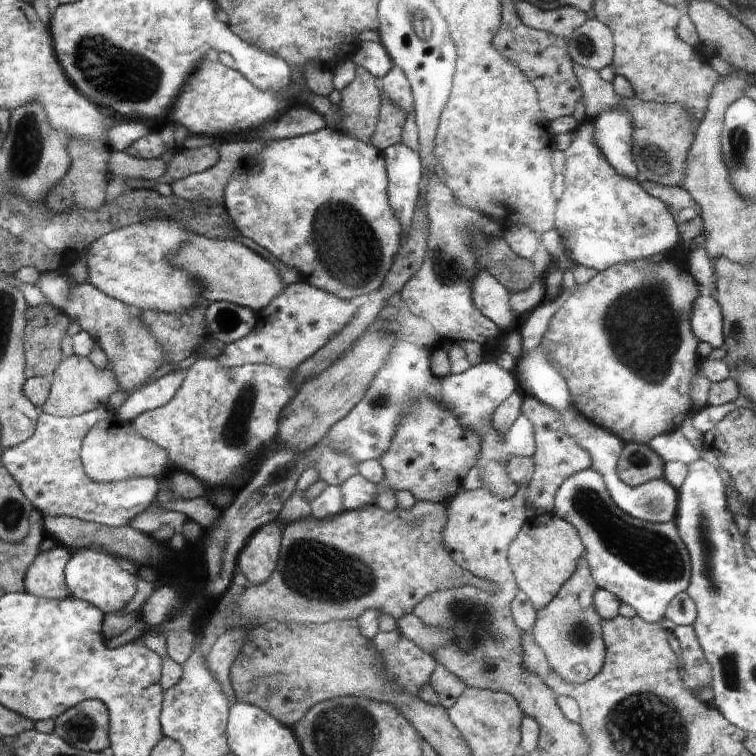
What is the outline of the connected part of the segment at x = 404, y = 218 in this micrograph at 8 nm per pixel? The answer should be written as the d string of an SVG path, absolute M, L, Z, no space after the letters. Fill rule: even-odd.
M401 142L388 146L382 153L388 168L390 204L401 220L403 232L406 232L422 194L422 158Z

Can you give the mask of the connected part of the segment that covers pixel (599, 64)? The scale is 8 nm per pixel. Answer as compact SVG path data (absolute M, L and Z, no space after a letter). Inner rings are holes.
M588 19L567 39L575 64L600 72L613 62L612 31L604 22Z

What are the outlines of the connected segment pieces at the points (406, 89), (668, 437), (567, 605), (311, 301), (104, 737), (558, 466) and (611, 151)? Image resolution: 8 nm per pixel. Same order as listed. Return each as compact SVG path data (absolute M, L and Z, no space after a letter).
M393 65L390 72L381 78L379 85L384 99L390 99L399 109L405 112L405 116L413 112L415 106L413 92L409 80L399 66Z
M681 429L658 435L648 445L664 458L665 463L682 461L689 464L693 460L700 458L703 452L702 449L694 448L690 444L682 434Z
M580 557L574 574L566 580L558 594L546 606L537 610L533 639L543 648L554 672L570 684L586 682L600 674L605 664L607 646L604 641L602 618L593 603L598 590L589 562Z
M298 281L291 285L286 285L280 295L275 296L272 303L264 310L255 313L256 326L246 336L234 342L228 343L223 353L214 358L220 364L228 368L236 368L242 365L267 364L280 368L292 369L300 366L316 352L322 350L336 335L340 335L349 326L353 318L357 315L357 308L352 299L342 299L336 295L327 293L307 281Z
M102 699L76 704L56 719L55 731L83 751L110 752L111 712Z
M526 396L521 404L521 414L533 421L533 428L536 431L536 452L532 456L535 469L529 482L529 510L531 514L538 509L541 512L552 512L555 505L553 500L561 482L577 472L590 468L592 459L584 448L577 445L572 436L565 433L560 415L549 406L534 397Z
M615 106L601 113L594 123L596 142L604 157L619 174L641 179L638 166L632 154L634 119L625 106Z

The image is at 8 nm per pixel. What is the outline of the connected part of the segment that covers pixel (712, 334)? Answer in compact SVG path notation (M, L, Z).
M703 292L691 317L693 332L702 342L714 349L723 349L725 344L724 313L712 296Z

